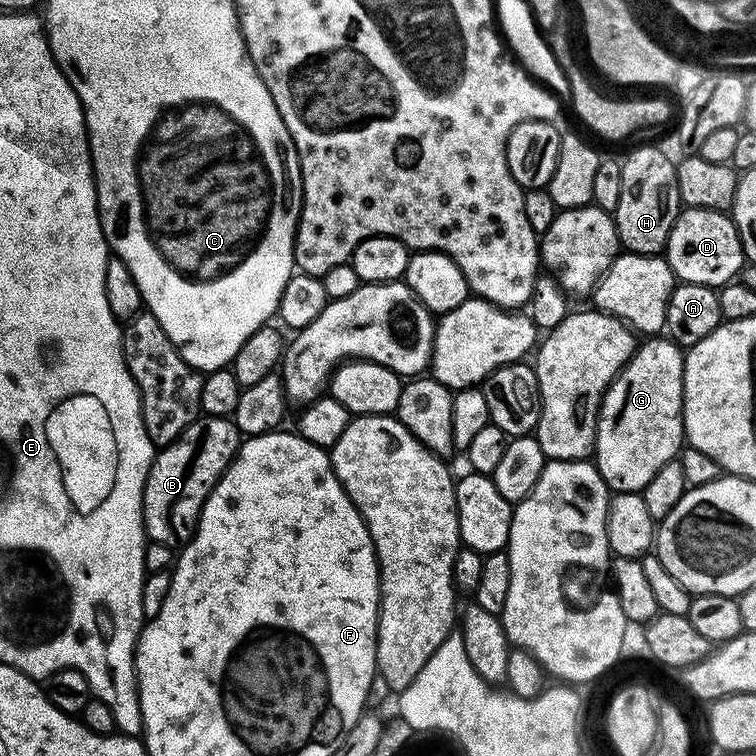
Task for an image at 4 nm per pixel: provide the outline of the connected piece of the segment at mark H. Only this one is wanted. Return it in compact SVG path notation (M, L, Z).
M636 148L628 157L623 157L620 169L622 170L622 194L618 197L614 219L616 221L616 233L620 236L621 245L627 251L646 254L647 256L663 253L668 247L670 230L682 211L674 160L671 160L660 148Z

